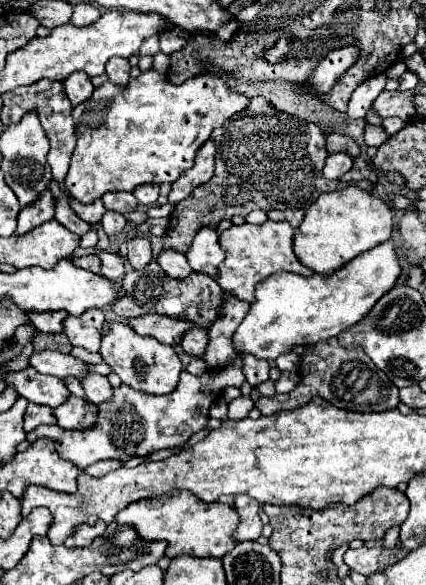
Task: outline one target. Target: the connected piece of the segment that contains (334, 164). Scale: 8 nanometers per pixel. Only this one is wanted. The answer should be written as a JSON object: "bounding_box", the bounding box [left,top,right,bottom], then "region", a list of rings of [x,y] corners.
{"bounding_box":[323,153,353,179],"region":[[[333,153],[325,161],[323,175],[327,179],[339,179],[343,173],[347,173],[351,169],[351,163],[353,163],[353,159],[347,153]]]}

